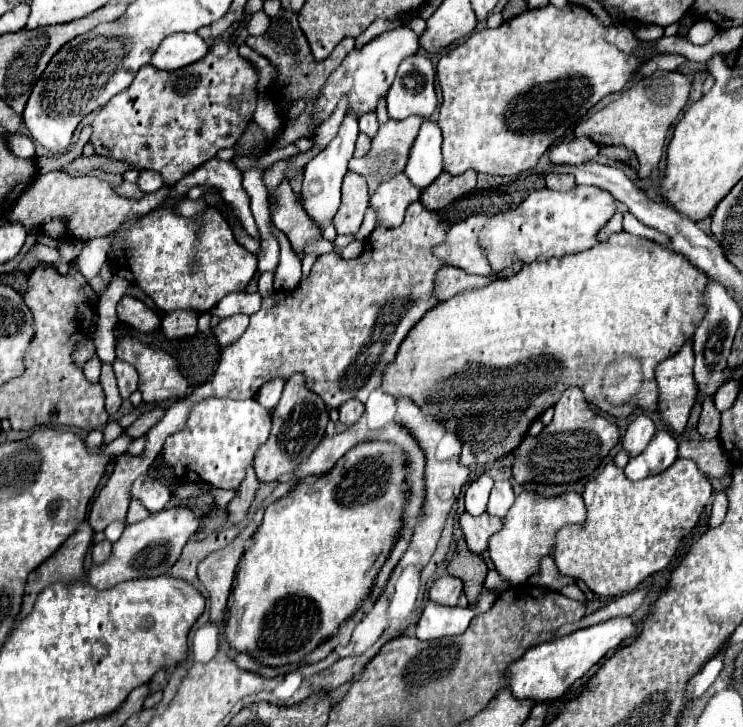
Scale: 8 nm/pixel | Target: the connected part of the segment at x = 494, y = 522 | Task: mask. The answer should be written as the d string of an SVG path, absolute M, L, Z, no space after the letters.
M464 512L460 516L460 528L468 542L468 548L474 554L482 554L488 548L490 536L502 528L502 520L488 516L488 512L484 512L482 516L470 516L468 512Z

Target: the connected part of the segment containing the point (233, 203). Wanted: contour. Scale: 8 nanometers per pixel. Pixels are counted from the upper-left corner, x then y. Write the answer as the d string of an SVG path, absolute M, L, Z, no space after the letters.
M218 158L208 160L198 170L184 176L180 184L176 184L178 190L172 192L172 198L180 196L180 194L186 194L190 188L194 188L198 184L218 186L224 202L232 208L234 216L240 220L240 224L246 228L246 232L256 240L260 238L258 228L254 224L252 210L250 210L248 194L242 186L242 172L232 162L224 162L224 160L218 160Z

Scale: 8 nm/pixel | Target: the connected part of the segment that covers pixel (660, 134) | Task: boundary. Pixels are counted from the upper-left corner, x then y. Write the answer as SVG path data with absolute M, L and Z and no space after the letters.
M654 72L650 78L642 78L632 88L624 90L618 100L610 102L602 110L594 112L588 120L584 120L582 124L578 124L576 130L574 130L574 134L576 136L586 136L586 138L590 138L592 142L596 142L600 146L602 144L622 144L622 146L626 146L628 150L632 150L638 156L638 162L640 162L638 176L646 178L658 166L658 162L662 158L666 134L668 134L670 126L676 122L678 112L686 106L688 92L690 92L690 76L688 74L682 74L682 72Z

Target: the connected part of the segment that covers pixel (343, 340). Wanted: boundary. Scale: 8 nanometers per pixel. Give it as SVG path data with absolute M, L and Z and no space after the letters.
M418 200L408 206L400 226L376 226L366 238L364 252L358 258L344 260L334 252L322 254L300 288L266 296L262 308L250 316L246 332L234 344L222 348L212 382L198 386L188 398L174 402L166 410L162 420L146 434L148 442L140 456L132 458L122 454L116 458L112 476L90 508L88 522L94 532L102 532L114 520L126 522L134 480L148 472L164 440L184 428L194 402L210 396L234 400L254 398L262 384L274 378L288 380L296 372L306 376L308 388L316 392L328 408L340 408L350 398L366 402L368 394L380 386L382 370L394 360L410 328L438 304L434 282L446 262L436 258L432 250L446 240L448 230L448 224L436 212L426 210Z

